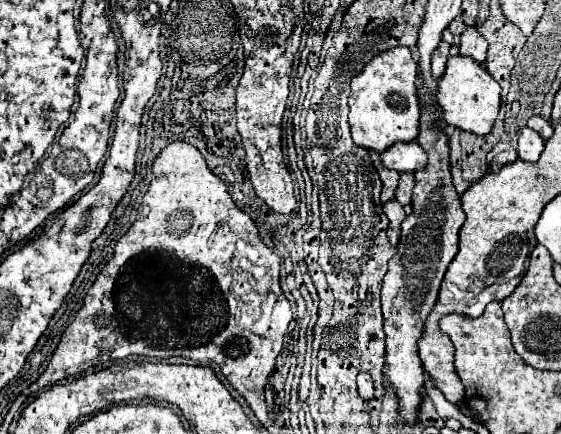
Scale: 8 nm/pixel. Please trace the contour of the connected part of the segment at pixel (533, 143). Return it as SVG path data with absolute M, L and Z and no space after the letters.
M525 127L521 131L521 137L519 137L519 145L517 145L517 151L519 151L519 159L523 161L531 161L535 163L543 151L543 145L545 141L529 127Z

